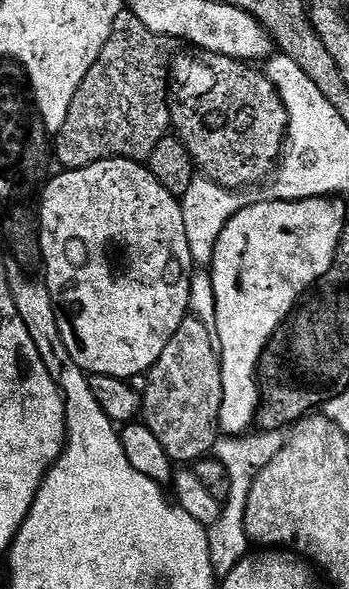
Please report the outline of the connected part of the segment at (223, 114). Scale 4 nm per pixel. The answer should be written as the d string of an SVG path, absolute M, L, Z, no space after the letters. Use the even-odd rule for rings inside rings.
M190 51L173 58L170 67L170 123L173 132L188 147L199 174L206 181L215 181L227 191L242 191L258 185L270 172L275 172L288 140L288 111L265 72L245 61L205 51Z

